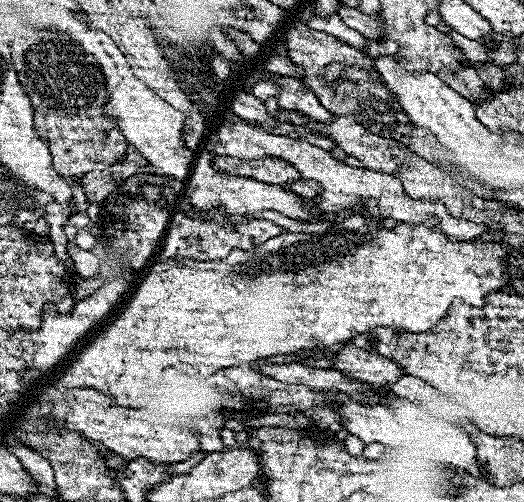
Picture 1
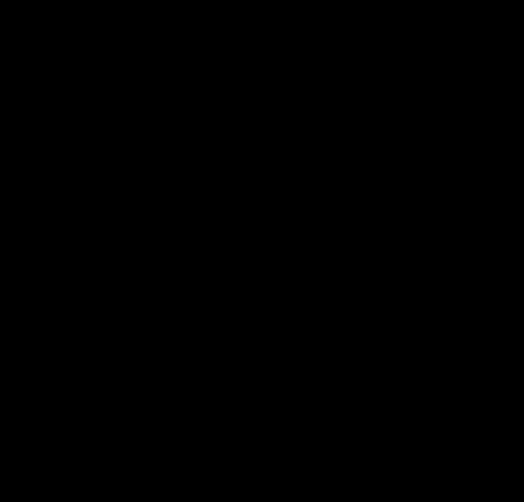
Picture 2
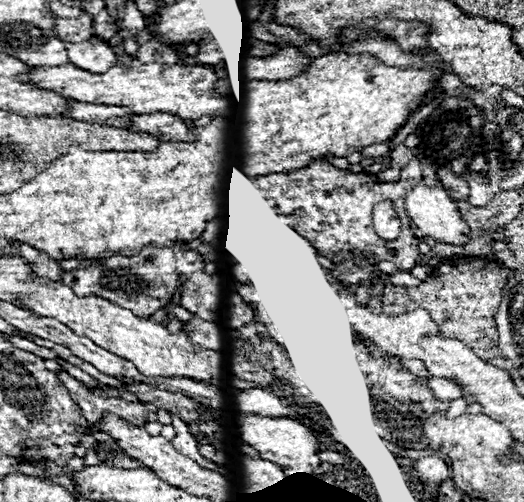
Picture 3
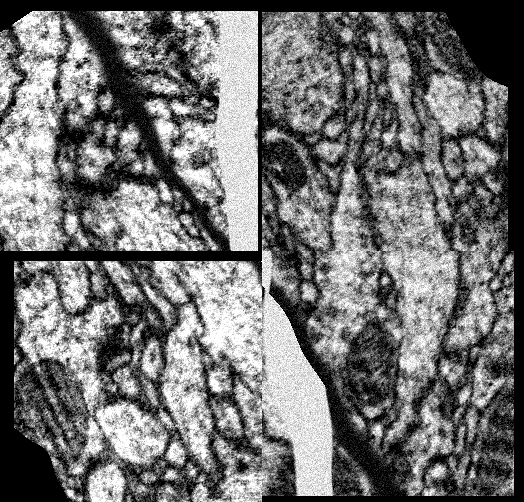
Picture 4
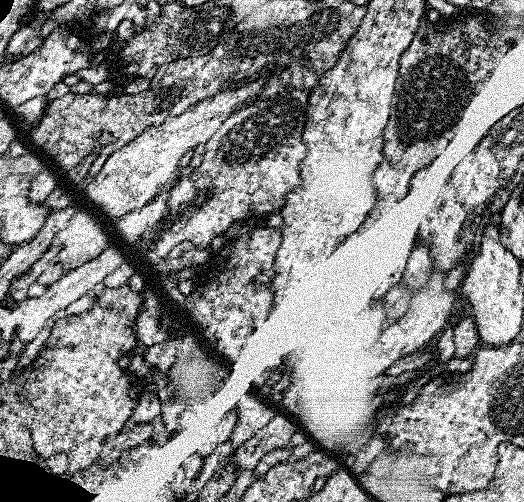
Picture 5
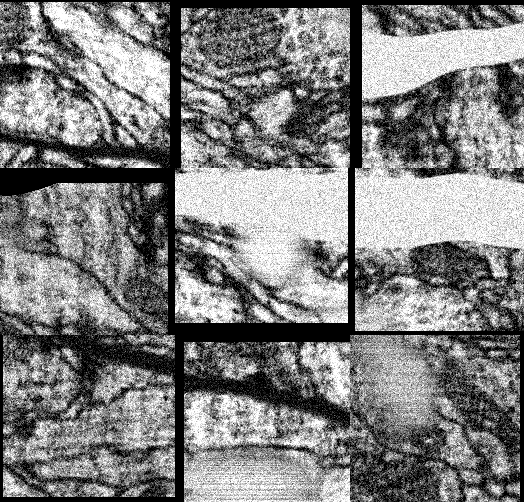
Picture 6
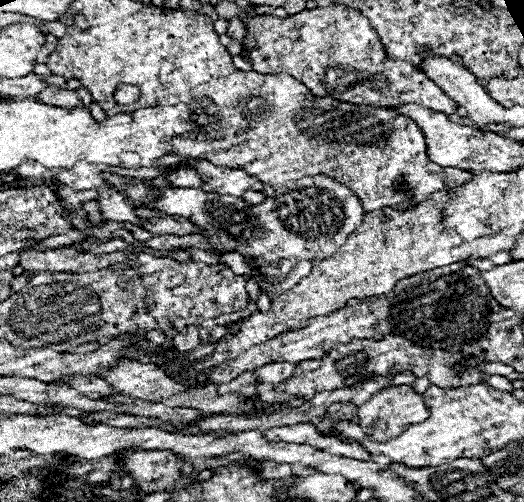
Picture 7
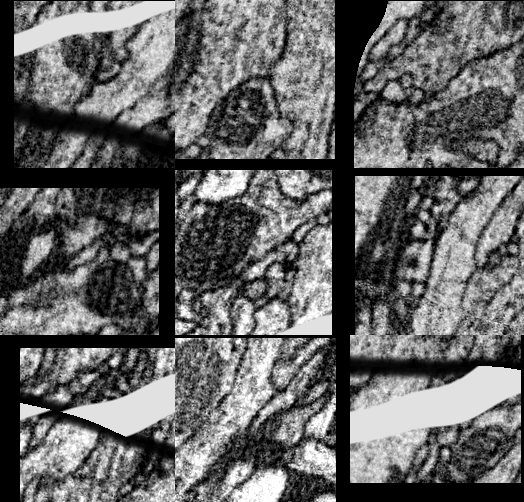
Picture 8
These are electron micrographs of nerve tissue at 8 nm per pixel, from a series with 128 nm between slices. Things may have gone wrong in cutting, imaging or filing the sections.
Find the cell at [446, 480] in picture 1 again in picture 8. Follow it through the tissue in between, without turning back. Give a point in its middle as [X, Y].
[317, 284]

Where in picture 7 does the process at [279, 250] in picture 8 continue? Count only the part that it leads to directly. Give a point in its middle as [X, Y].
[502, 383]

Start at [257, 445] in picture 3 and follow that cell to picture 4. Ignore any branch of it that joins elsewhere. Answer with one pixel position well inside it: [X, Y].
[457, 106]

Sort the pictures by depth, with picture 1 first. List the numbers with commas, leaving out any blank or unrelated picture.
1, 3, 4, 5, 6, 7, 8

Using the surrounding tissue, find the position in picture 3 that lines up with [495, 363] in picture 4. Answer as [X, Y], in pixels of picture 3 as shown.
[80, 392]

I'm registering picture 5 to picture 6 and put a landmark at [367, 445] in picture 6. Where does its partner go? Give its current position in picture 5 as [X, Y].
[191, 67]

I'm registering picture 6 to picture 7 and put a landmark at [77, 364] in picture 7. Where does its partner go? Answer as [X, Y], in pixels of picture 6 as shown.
[243, 93]

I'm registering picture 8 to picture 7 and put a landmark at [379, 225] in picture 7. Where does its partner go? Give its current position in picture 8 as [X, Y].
[290, 63]

